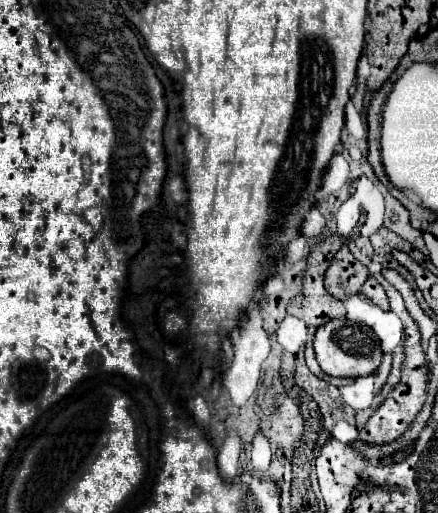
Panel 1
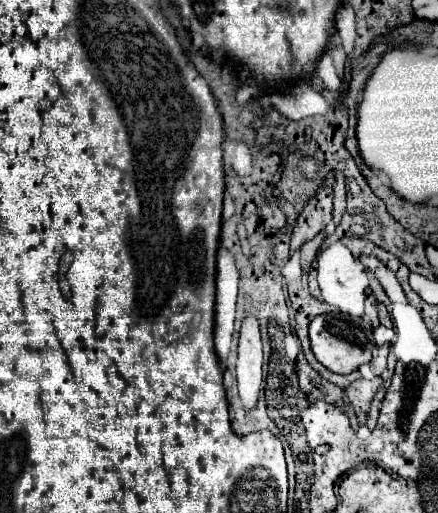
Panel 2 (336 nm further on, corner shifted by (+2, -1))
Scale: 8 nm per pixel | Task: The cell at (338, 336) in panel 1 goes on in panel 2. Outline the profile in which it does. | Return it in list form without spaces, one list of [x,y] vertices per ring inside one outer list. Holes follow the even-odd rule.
[[[340,311],[326,313],[310,323],[310,345],[316,359],[332,373],[348,375],[358,369],[362,363],[370,363],[372,351],[376,347],[372,337],[372,325],[366,323],[362,317],[350,317]]]

